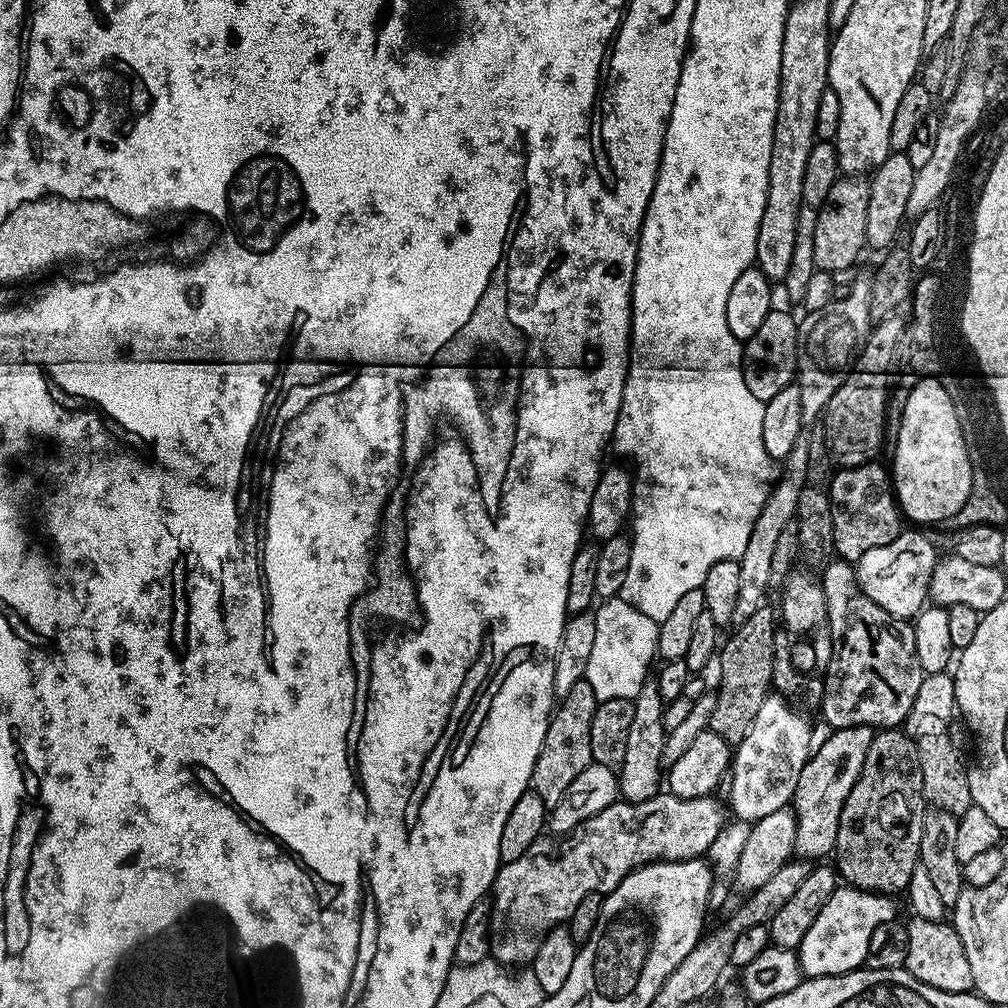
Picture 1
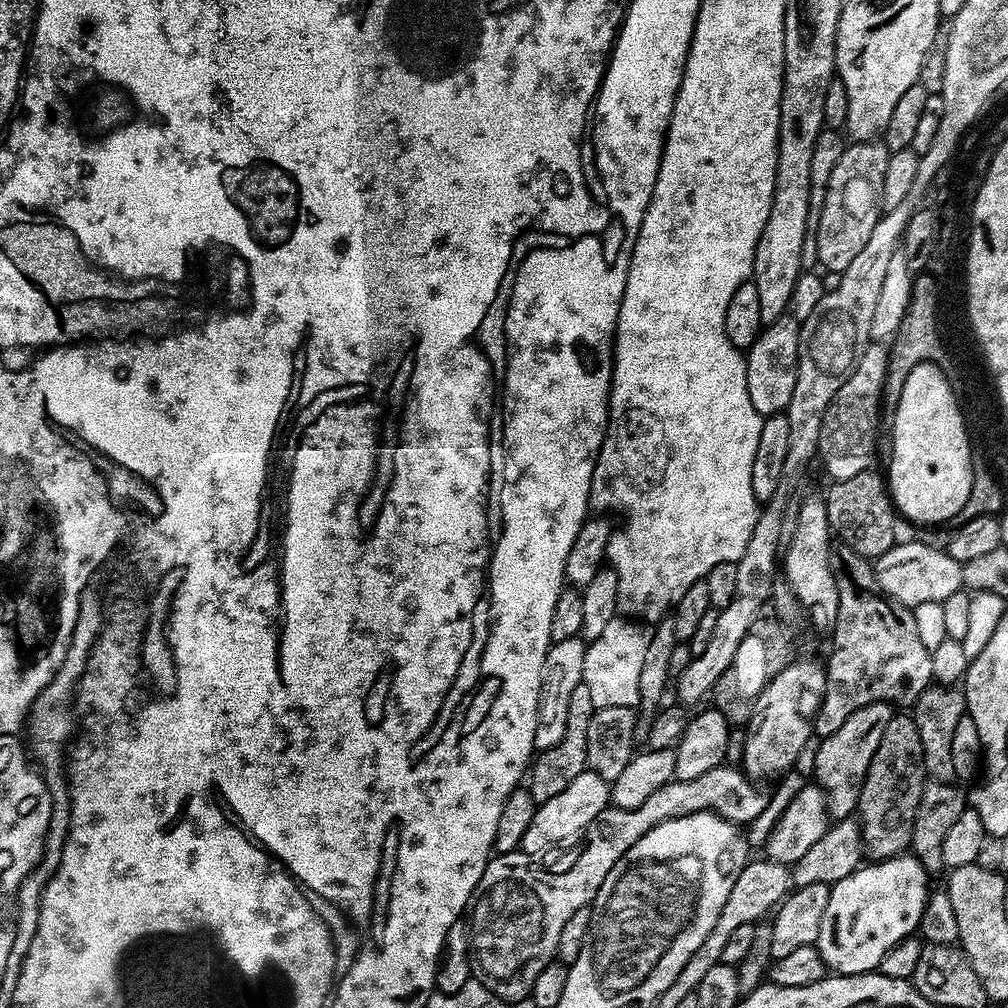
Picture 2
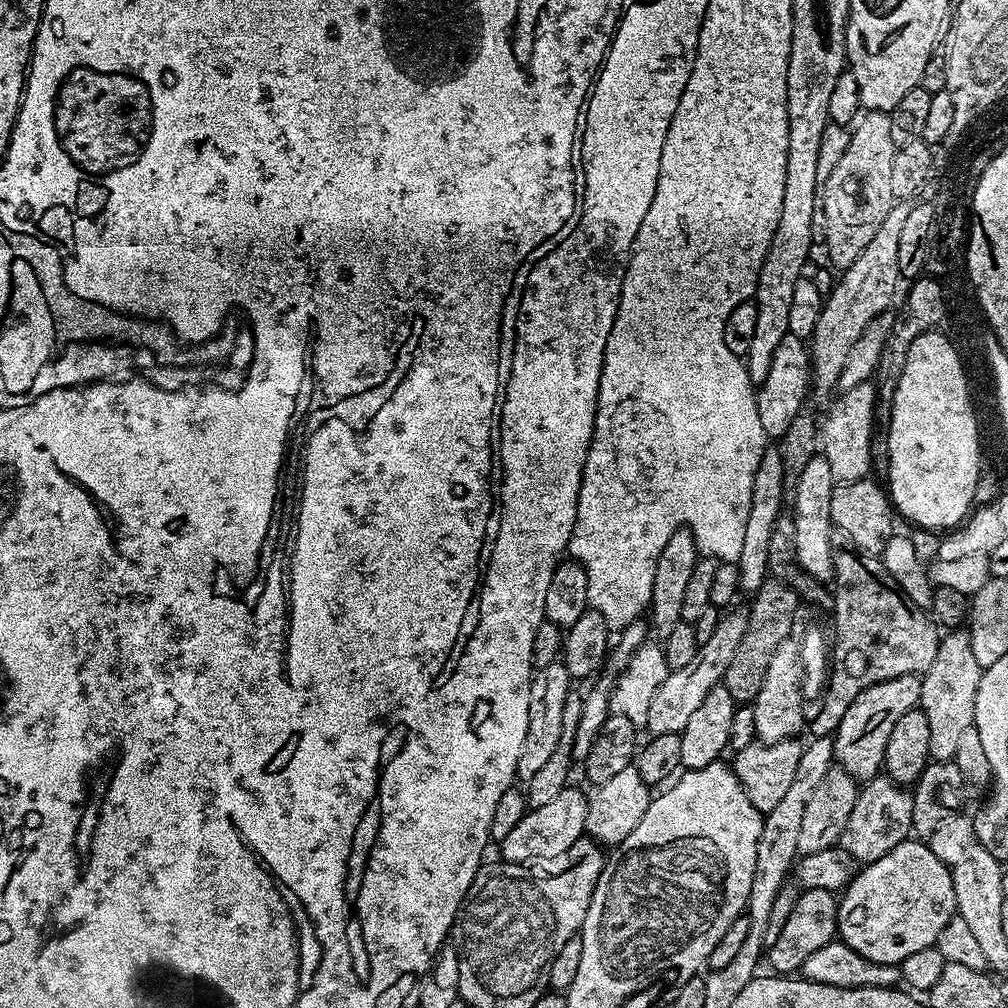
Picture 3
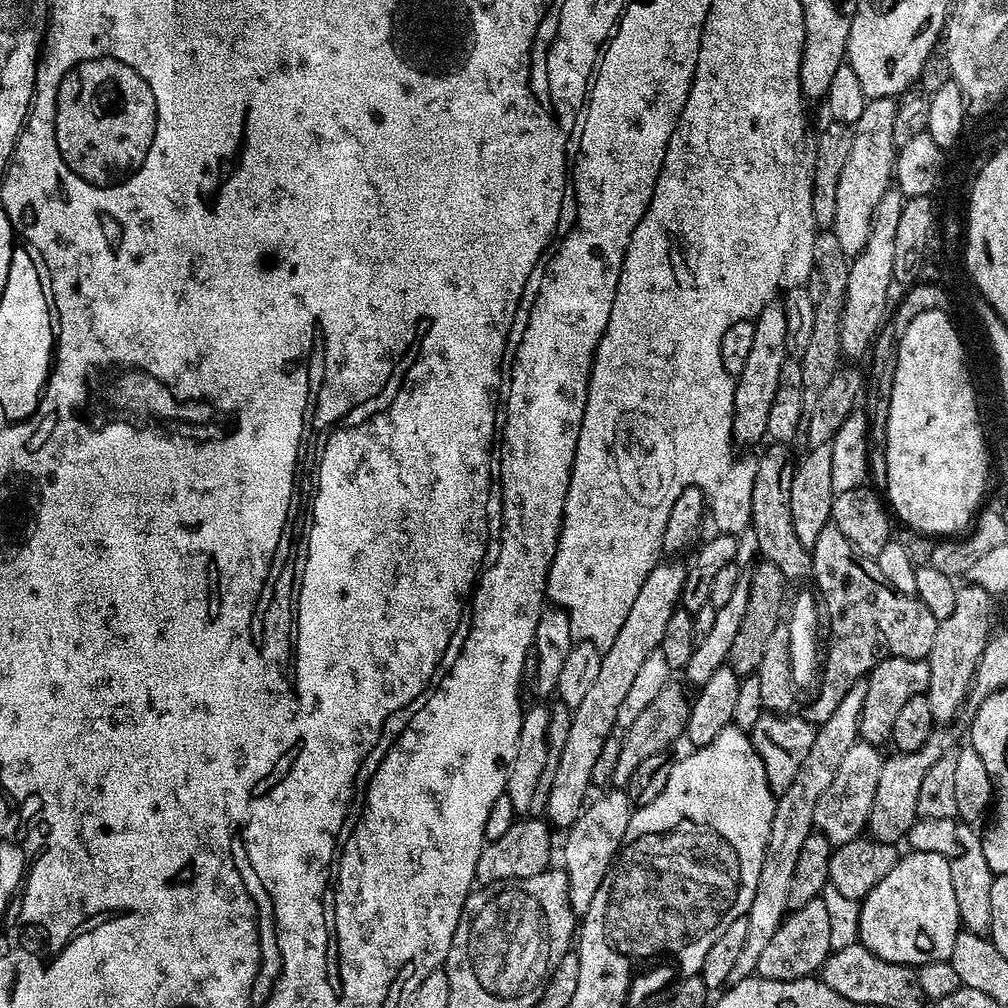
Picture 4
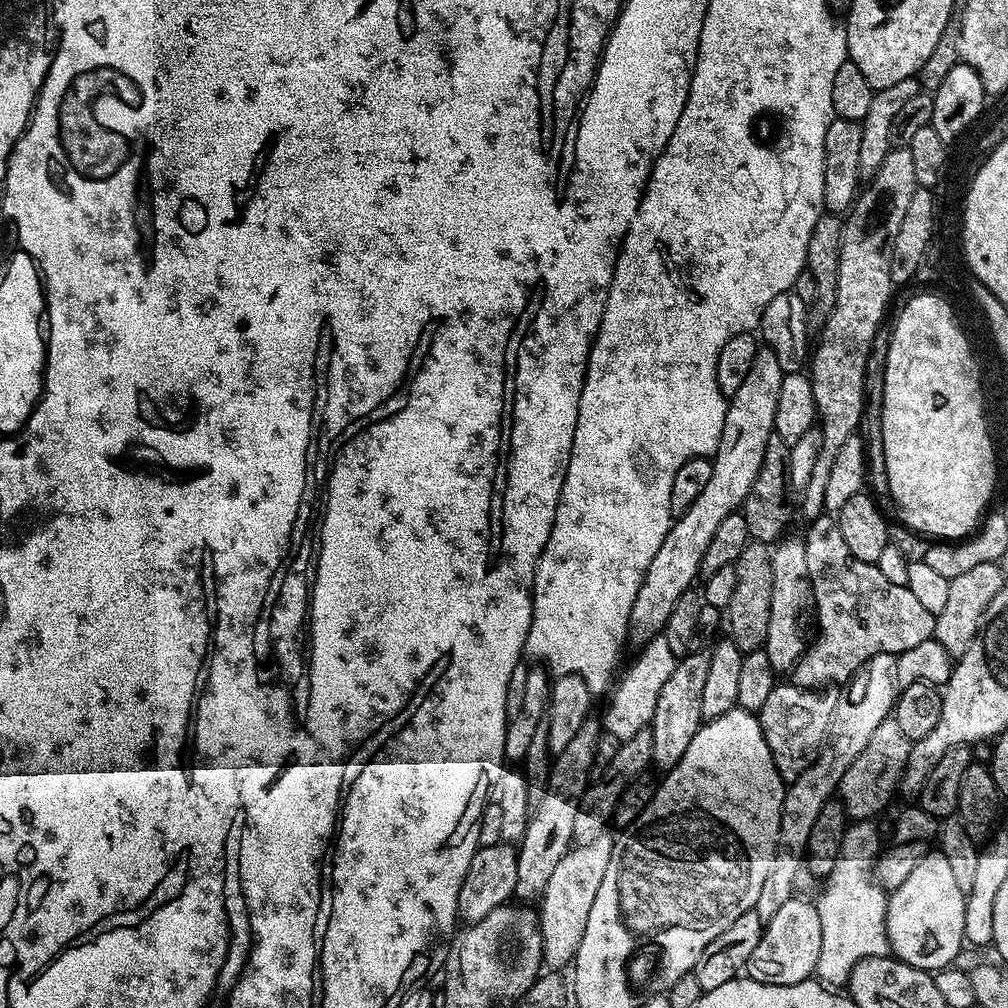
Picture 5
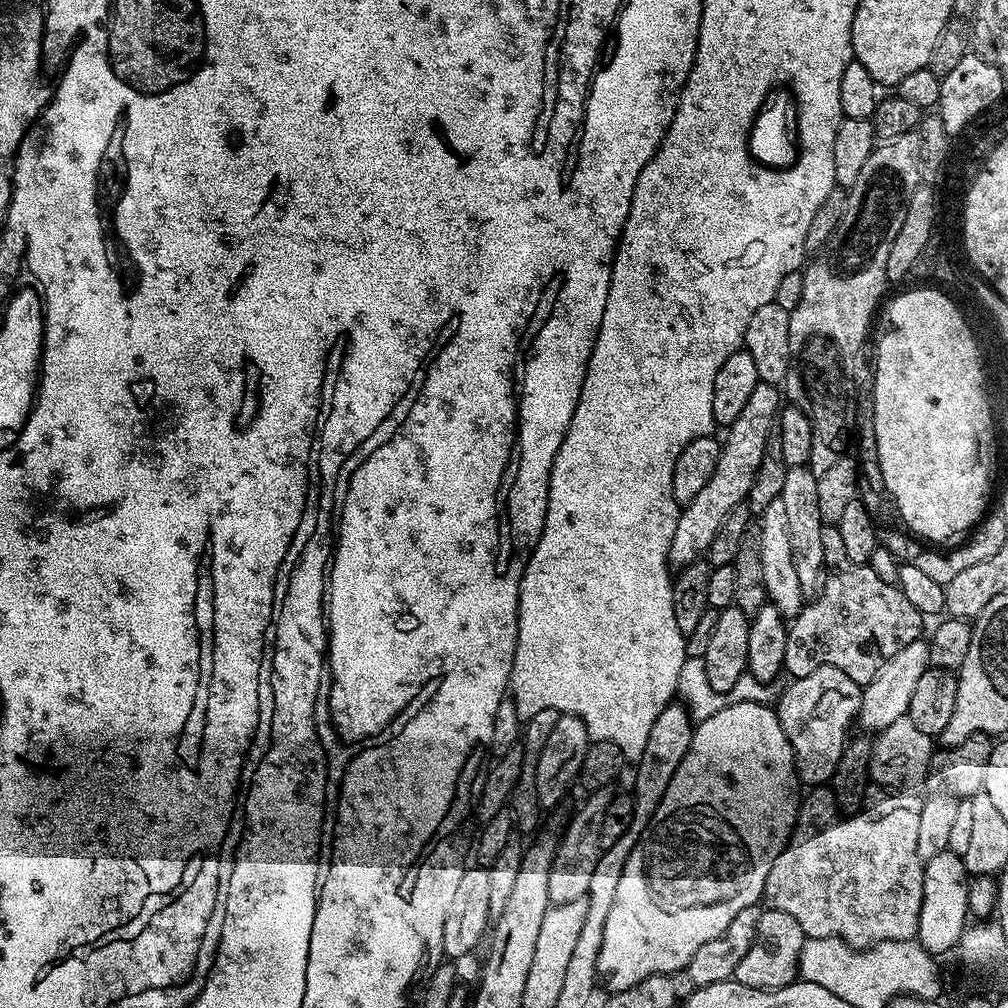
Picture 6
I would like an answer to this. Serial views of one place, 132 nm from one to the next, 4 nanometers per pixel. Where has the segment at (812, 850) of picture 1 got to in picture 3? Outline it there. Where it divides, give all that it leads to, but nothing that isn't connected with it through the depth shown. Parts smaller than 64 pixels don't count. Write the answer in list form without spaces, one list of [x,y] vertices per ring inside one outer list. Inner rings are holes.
[[[903,676],[886,682],[878,682],[854,702],[850,702],[850,710],[842,714],[842,722],[832,736],[832,745],[836,755],[835,763],[846,770],[857,782],[873,780],[881,775],[886,754],[886,742],[890,742],[890,730],[902,714],[906,714],[920,702],[920,676]]]

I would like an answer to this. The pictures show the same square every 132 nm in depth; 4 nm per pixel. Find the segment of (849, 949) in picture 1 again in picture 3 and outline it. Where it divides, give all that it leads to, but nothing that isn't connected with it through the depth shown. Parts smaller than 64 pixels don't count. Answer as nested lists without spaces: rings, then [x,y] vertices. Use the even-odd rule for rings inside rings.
[[[916,838],[903,840],[898,846],[894,846],[894,850],[890,850],[890,854],[882,854],[882,858],[872,864],[863,865],[847,888],[843,889],[838,900],[836,919],[839,939],[846,946],[850,946],[850,950],[858,950],[858,954],[862,954],[862,958],[870,962],[897,966],[910,958],[910,954],[933,947],[946,922],[950,922],[950,918],[957,915],[952,874],[953,869],[949,865],[934,858],[927,843]]]

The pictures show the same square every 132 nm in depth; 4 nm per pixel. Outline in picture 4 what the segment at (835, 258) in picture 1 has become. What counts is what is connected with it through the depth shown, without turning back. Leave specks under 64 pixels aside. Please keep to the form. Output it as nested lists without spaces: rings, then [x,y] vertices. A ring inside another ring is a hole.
[[[893,97],[874,98],[868,101],[862,118],[858,118],[852,128],[854,146],[850,146],[850,159],[842,169],[842,178],[838,178],[837,206],[830,229],[849,258],[855,258],[866,246],[878,202],[882,202],[882,194],[889,192],[894,184],[898,151],[894,142],[894,118],[897,114],[898,106]]]

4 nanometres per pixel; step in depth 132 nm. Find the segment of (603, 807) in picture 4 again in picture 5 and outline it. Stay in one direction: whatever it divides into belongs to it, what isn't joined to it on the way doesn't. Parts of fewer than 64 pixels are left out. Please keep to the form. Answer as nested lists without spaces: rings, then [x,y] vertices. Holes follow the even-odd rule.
[[[605,830],[601,836],[585,844],[576,844],[558,862],[550,882],[546,882],[544,895],[539,897],[538,915],[540,933],[542,934],[542,950],[544,964],[552,970],[564,970],[571,965],[578,954],[578,946],[582,946],[582,934],[586,930],[586,918],[590,918],[590,906],[594,906],[594,898],[598,895],[598,886],[602,886],[602,878],[606,878],[606,866],[610,866],[614,836]]]

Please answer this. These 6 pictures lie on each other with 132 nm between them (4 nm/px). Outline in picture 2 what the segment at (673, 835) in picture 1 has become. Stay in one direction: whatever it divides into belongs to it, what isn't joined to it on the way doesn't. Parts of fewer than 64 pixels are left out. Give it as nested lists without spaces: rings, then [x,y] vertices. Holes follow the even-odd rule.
[[[721,766],[714,770],[706,770],[699,778],[689,780],[673,780],[666,786],[654,790],[642,806],[633,808],[617,808],[609,806],[590,822],[590,826],[571,846],[565,847],[564,868],[556,864],[547,864],[544,858],[528,856],[522,851],[501,852],[489,859],[486,870],[478,882],[466,912],[466,927],[468,929],[468,947],[471,952],[472,975],[486,990],[494,993],[499,1000],[527,1000],[531,997],[532,988],[536,985],[538,974],[553,963],[558,937],[562,934],[562,926],[566,926],[566,918],[574,914],[574,910],[589,907],[592,899],[598,894],[600,881],[614,870],[618,858],[642,838],[654,826],[667,820],[673,820],[695,812],[715,812],[716,815],[732,824],[749,826],[768,808],[767,787],[753,780],[747,772],[736,766]]]

